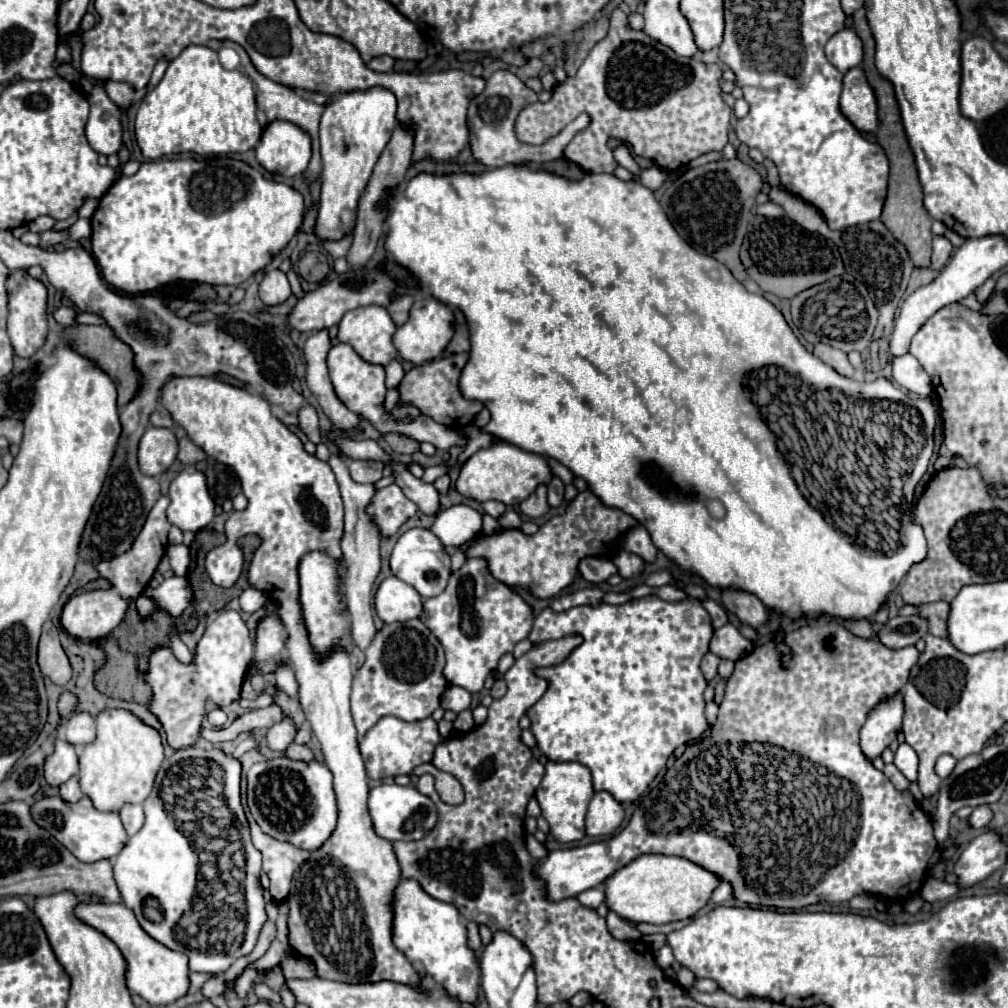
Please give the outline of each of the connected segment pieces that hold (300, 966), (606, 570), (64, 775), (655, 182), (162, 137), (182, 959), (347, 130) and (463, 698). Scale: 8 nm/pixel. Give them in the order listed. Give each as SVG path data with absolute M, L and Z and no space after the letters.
M292 955L288 957L286 961L282 961L282 969L284 969L284 977L292 979L310 979L316 975L316 967L310 959L306 957L298 957L298 955Z
M584 557L578 565L578 571L586 581L590 581L594 585L598 585L598 583L606 581L610 575L618 573L616 565L604 557Z
M54 739L54 751L44 759L44 779L50 785L62 785L78 773L78 753L66 739Z
M654 165L654 167L642 171L642 185L646 185L652 191L656 191L666 181L666 177L668 177L668 173L662 167Z
M188 45L176 59L170 61L162 81L142 99L136 115L136 143L148 159L172 153L194 153L198 156L244 153L258 143L260 135L262 127L256 119L252 79L238 69L226 71L218 61L218 53L204 45Z
M80 903L76 907L78 919L92 925L94 929L102 931L106 937L110 937L122 955L128 961L128 989L130 993L138 993L142 999L146 999L150 1005L170 1005L184 997L190 987L190 971L188 971L188 957L164 947L162 943L154 941L138 921L134 919L134 913L124 903Z
M370 87L366 91L348 91L338 101L326 107L322 121L320 121L320 145L322 145L322 161L324 161L324 173L322 173L322 195L320 195L320 209L318 209L318 221L316 221L316 235L318 239L340 239L350 229L344 229L340 223L340 213L344 209L354 209L358 205L358 199L362 191L366 189L366 183L372 175L374 163L378 161L378 155L390 141L390 135L394 127L398 125L396 119L396 95L384 87Z
M450 685L442 695L442 709L452 709L454 713L460 713L470 707L470 701L472 701L472 697L466 689Z

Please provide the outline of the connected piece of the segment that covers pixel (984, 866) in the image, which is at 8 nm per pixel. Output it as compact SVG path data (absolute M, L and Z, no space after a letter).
M994 831L982 833L968 843L960 859L954 863L954 873L958 877L958 887L974 887L988 879L1006 863L1006 847L994 839Z

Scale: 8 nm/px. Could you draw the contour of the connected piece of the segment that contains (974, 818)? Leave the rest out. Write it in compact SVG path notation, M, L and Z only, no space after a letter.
M980 805L980 807L976 807L974 811L972 811L972 815L970 815L970 825L974 827L974 829L982 829L982 827L988 827L990 825L990 821L992 821L992 809L988 807L988 805Z

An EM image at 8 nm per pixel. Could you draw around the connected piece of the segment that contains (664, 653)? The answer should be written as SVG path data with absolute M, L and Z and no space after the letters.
M642 597L622 605L580 605L562 613L546 607L534 619L528 639L538 643L570 633L580 633L584 643L576 647L564 663L536 669L536 675L548 679L550 687L544 697L526 711L530 731L550 761L576 761L586 765L592 771L594 791L610 791L620 803L636 801L666 765L674 749L698 741L708 729L702 697L706 679L700 671L700 661L708 653L708 643L714 633L710 615L702 603L692 597L674 603L658 597Z

